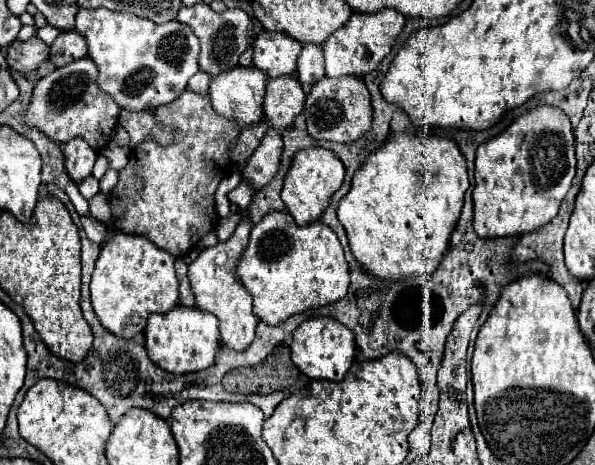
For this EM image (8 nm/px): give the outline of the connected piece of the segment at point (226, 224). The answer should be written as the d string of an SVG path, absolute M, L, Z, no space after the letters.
M230 214L226 218L220 218L218 220L218 226L216 226L216 234L218 234L218 240L220 242L226 242L232 234L234 234L234 228L238 224L238 214Z

